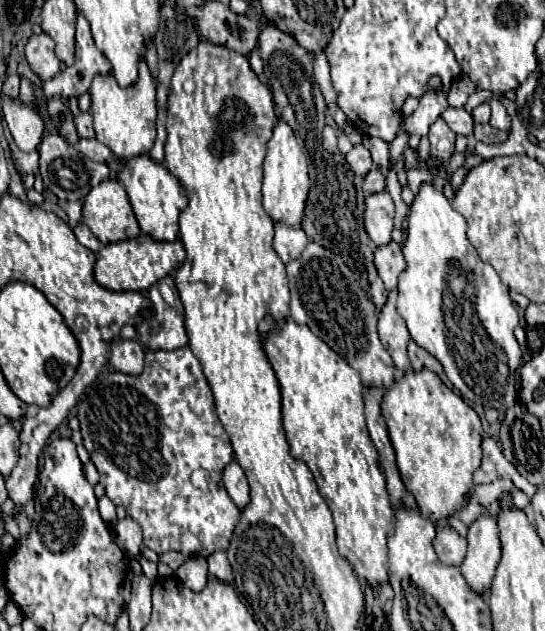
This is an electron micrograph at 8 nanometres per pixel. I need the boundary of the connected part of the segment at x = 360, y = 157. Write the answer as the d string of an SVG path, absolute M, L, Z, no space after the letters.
M354 145L354 149L346 155L346 161L356 175L366 175L372 169L370 151L364 145Z

